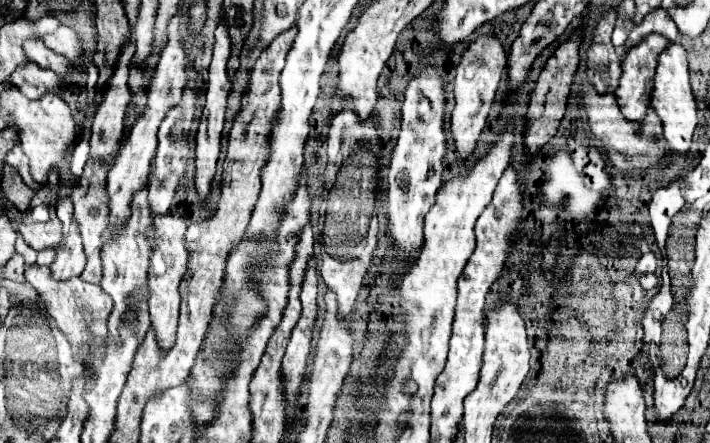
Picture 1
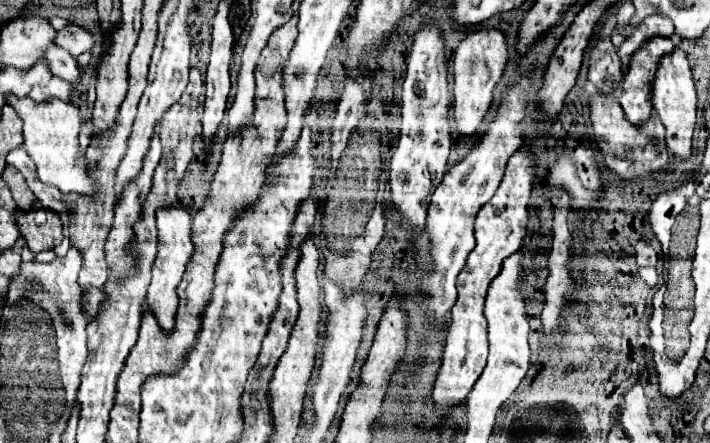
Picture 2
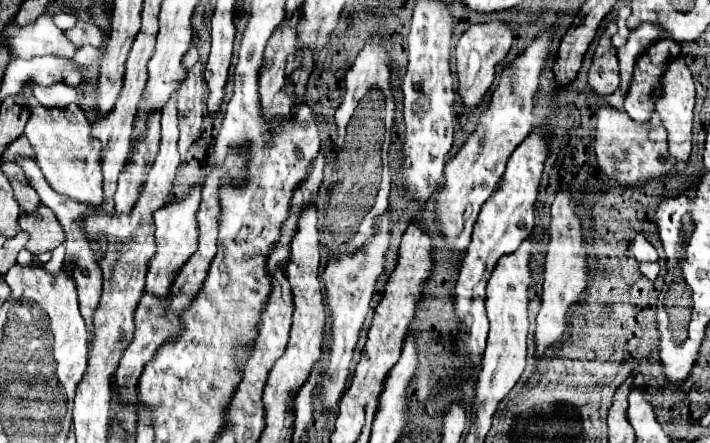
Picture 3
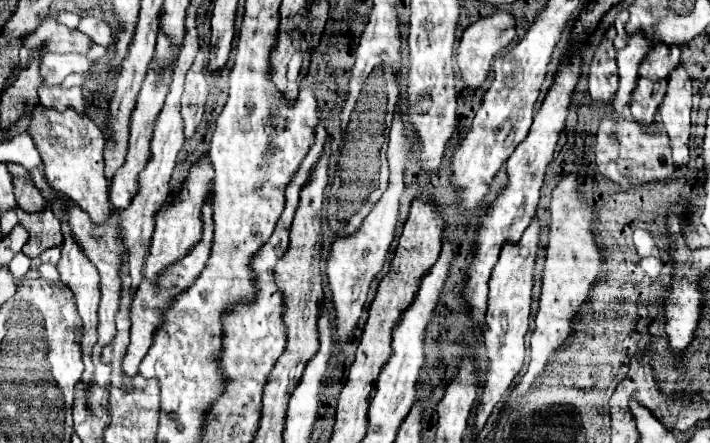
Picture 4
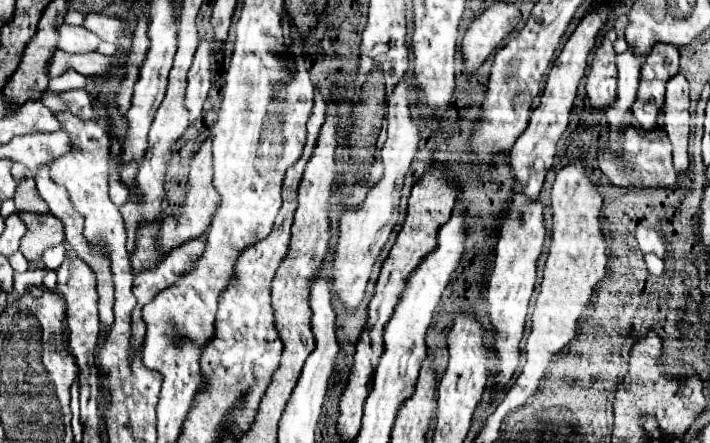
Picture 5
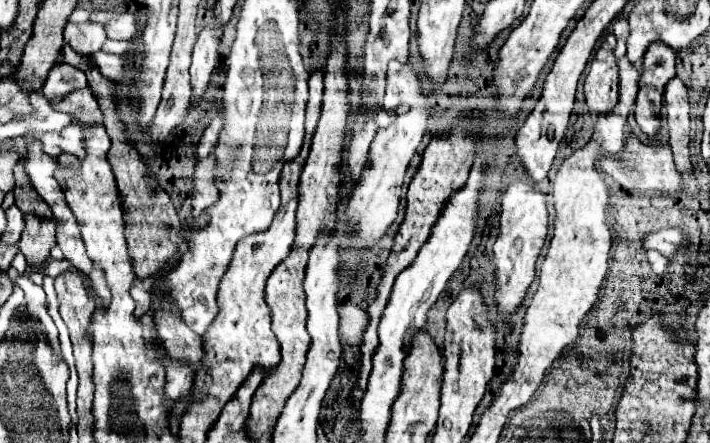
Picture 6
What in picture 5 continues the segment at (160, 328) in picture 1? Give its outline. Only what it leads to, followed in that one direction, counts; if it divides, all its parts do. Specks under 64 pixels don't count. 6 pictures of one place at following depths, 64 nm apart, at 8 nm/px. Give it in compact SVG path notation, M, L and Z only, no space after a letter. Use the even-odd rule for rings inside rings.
M206 138L200 146L200 150L194 154L192 158L192 166L190 166L190 176L188 176L188 192L186 192L186 204L180 212L174 212L172 216L164 216L162 220L162 228L158 232L158 248L162 254L168 254L170 250L182 246L184 242L198 238L206 232L206 228L210 226L212 220L212 212L216 212L216 204L218 204L218 192L212 184L212 138Z

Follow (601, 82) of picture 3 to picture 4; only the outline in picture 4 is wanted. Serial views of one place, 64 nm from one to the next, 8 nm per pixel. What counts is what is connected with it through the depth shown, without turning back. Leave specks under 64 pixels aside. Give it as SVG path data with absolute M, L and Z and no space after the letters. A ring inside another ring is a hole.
M610 26L598 44L594 58L590 62L590 86L588 92L592 100L598 102L612 102L616 88L618 88L618 70L616 70L616 50L612 46L612 40L616 36L614 26Z

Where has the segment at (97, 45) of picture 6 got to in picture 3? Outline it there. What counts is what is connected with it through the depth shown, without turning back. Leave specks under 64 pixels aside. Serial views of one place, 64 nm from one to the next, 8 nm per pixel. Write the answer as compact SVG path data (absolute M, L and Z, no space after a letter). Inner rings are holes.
M42 14L36 22L22 28L8 24L2 38L8 42L12 56L26 60L44 54L72 58L78 52L78 46L52 22L52 16L48 14Z

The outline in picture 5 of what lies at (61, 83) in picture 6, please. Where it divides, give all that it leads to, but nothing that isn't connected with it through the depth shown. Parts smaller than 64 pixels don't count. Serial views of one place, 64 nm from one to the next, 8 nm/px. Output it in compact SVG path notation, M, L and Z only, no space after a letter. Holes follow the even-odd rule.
M66 70L62 76L50 78L48 90L54 94L60 94L64 90L72 90L72 88L84 88L86 86L86 76L78 74L76 70Z

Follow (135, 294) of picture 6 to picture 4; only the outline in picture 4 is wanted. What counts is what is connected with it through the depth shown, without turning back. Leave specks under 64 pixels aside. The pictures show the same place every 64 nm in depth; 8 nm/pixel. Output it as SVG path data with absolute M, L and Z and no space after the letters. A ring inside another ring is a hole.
M206 204L204 206L204 234L202 234L202 240L196 244L196 248L192 248L192 252L188 252L188 256L182 256L180 260L176 260L176 264L170 264L168 268L164 268L164 272L160 272L160 276L156 276L156 282L148 280L148 278L142 278L142 282L136 290L134 302L132 302L132 336L130 336L128 352L126 352L124 362L122 362L122 372L124 374L134 376L138 372L138 364L146 356L146 352L152 344L152 334L156 332L156 328L162 322L164 304L168 304L172 300L172 296L176 296L178 292L186 290L196 280L196 276L202 272L202 268L208 260L208 254L210 254L210 246L212 246L212 230L214 230L212 208L210 208L210 204Z

